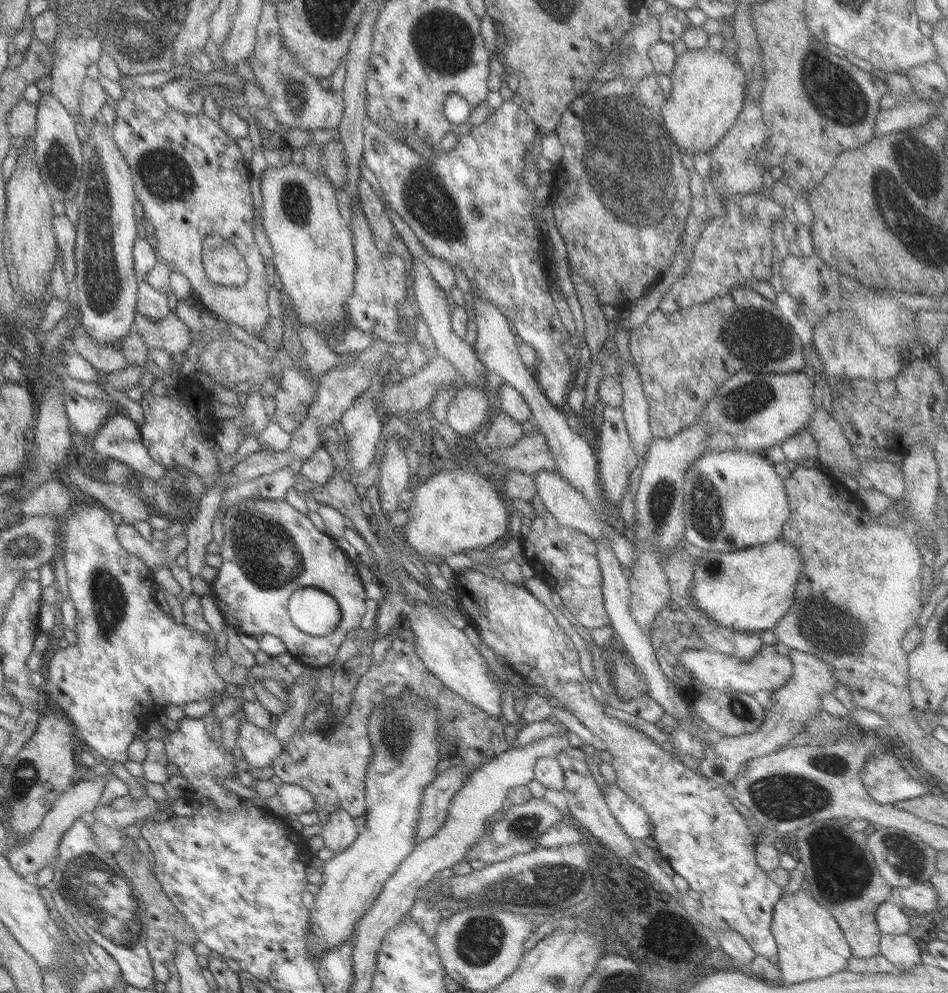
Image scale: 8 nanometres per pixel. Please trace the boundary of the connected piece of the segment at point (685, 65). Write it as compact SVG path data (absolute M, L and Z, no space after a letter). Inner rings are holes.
M687 49L676 55L672 72L671 92L660 106L661 125L681 154L697 154L711 150L733 126L743 106L745 78L735 58L721 50Z

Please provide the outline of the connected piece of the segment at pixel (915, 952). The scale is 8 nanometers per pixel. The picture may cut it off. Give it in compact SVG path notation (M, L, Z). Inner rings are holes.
M881 933L878 938L878 952L879 956L896 967L899 973L909 972L920 963L920 950L915 940L906 934L891 936Z

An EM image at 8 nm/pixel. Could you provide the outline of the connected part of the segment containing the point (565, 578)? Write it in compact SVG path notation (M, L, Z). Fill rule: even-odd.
M543 511L528 524L528 533L521 538L522 555L520 561L528 564L534 571L534 576L546 583L548 588L559 596L562 605L581 626L586 629L601 628L607 626L608 618L602 599L602 578L596 560L597 549L595 549L594 540L581 533L574 528L560 525L549 513Z

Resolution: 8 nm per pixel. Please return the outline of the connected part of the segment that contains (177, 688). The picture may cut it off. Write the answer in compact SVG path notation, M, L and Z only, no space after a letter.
M85 498L82 501L76 501L75 504L72 506L72 509L66 514L65 518L61 519L60 522L60 534L61 539L63 539L63 550L61 553L63 553L63 561L64 561L64 568L66 572L66 584L67 584L67 592L68 592L68 598L71 599L71 602L73 602L74 610L77 613L76 617L74 618L75 622L75 634L76 641L72 645L68 645L65 650L58 650L58 652L55 655L52 655L51 658L49 658L49 662L47 662L47 666L44 666L45 672L47 674L45 675L45 683L44 683L44 690L47 691L47 694L49 694L50 702L53 702L61 708L61 710L66 714L66 717L71 721L71 724L73 725L73 728L75 728L75 737L79 741L79 745L90 752L97 752L101 758L115 761L118 763L124 763L128 760L127 756L127 747L128 744L134 739L133 734L139 730L139 720L141 718L151 718L155 712L157 712L157 708L159 706L165 706L166 704L172 704L173 706L183 706L184 704L189 704L190 702L197 702L201 700L209 700L209 699L219 699L224 695L224 685L225 683L222 681L222 678L214 671L214 668L212 667L212 662L210 659L210 656L215 652L215 646L220 641L220 635L217 633L214 633L217 638L211 637L208 642L205 641L205 636L209 634L210 632L206 632L206 634L199 634L198 632L193 632L188 626L185 626L184 624L176 624L173 619L170 617L170 615L164 614L162 611L159 611L159 608L157 607L157 603L153 597L154 591L156 589L154 580L152 579L152 573L151 570L149 570L145 565L143 565L143 562L139 560L139 558L135 558L135 556L131 556L131 554L127 554L121 546L119 546L116 538L115 538L115 529L116 525L112 522L111 516L107 510L105 510L99 503L89 500L89 498Z

